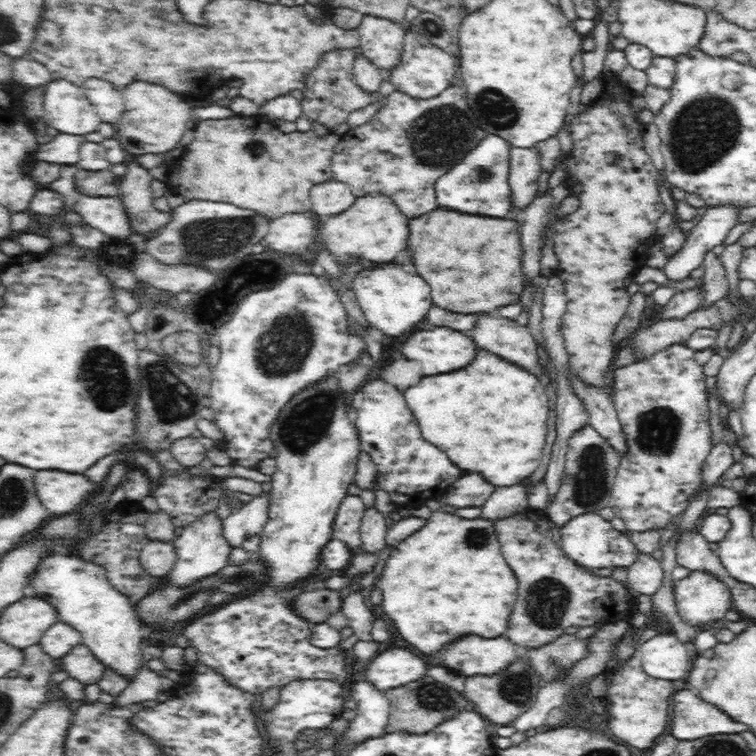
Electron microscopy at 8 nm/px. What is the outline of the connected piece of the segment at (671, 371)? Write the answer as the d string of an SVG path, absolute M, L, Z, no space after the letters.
M678 343L656 351L644 360L616 369L614 373L615 389L612 400L627 440L627 451L621 457L609 506L615 516L624 521L628 530L660 530L673 516L682 514L688 508L688 496L697 491L699 484L706 480L702 468L712 448L708 421L710 406L706 392L707 376L694 354L696 351L692 348Z

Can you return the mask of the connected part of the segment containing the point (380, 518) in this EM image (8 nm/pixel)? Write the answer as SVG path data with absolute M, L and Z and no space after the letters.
M374 505L365 506L361 520L361 550L376 555L385 547L385 534L387 531L386 517Z

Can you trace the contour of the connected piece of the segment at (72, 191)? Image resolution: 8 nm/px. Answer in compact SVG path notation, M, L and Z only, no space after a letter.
M62 165L62 174L55 178L51 183L48 183L46 188L48 190L64 195L65 209L70 211L78 211L82 215L82 222L87 225L94 226L104 234L110 236L113 240L126 240L133 233L132 221L128 215L128 209L124 207L122 196L88 196L78 190L74 182L74 174L76 173L75 165Z

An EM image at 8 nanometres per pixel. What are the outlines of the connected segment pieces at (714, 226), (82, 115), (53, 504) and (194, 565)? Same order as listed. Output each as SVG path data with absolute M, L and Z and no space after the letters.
M730 203L714 206L714 208L709 207L703 214L702 219L691 228L688 236L685 238L684 244L667 258L666 265L662 271L668 277L668 285L672 286L673 283L676 284L690 279L692 271L703 266L706 254L715 246L722 244L726 240L728 232L732 230L733 226L736 226L738 209L740 209L738 205L730 205Z
M52 79L44 86L43 120L58 132L88 134L94 132L101 122L82 86L66 79Z
M36 472L36 495L54 514L70 512L88 492L99 486L88 475L75 472Z
M216 509L203 512L188 526L182 527L180 535L174 539L177 560L174 570L170 571L170 580L176 584L188 584L201 576L214 574L228 564L233 548L224 535L223 519L216 513Z

